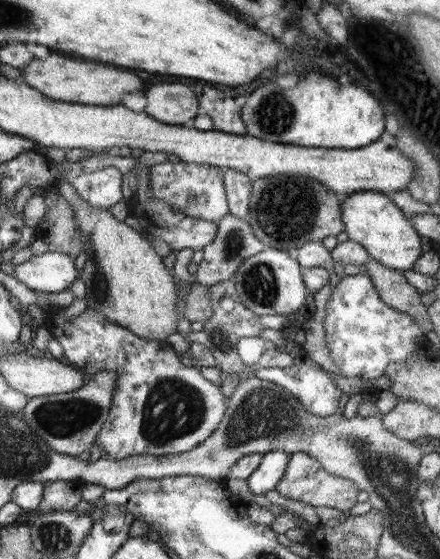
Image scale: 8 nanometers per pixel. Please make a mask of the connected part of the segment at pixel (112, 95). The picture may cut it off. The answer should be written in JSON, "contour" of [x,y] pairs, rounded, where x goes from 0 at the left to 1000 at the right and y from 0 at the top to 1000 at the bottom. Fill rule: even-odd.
{"contour":[[[118,95],[93,107],[77,102],[66,116],[41,120],[50,131],[45,145],[80,156],[93,168],[107,170],[127,181],[184,184],[195,188],[257,190],[280,181],[286,166],[318,163],[327,156],[323,141],[286,123],[223,116],[209,109],[182,109],[182,106],[155,106],[145,98]]]}

